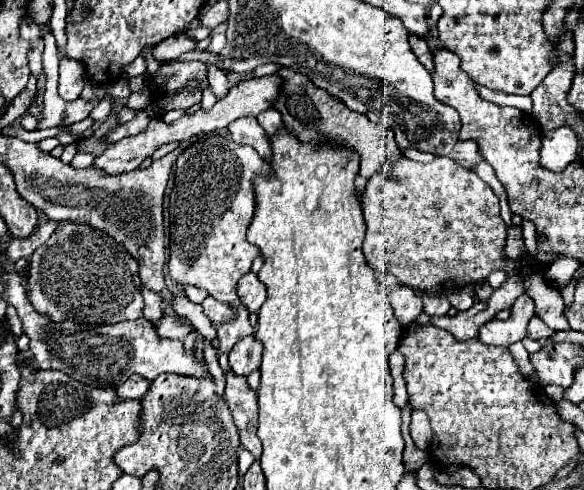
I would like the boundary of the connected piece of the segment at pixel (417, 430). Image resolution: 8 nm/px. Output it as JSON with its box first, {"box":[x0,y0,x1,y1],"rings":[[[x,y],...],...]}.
{"box":[411,410,431,450],"rings":[[[413,410],[411,414],[411,438],[419,450],[427,450],[431,444],[431,426],[423,410]]]}

